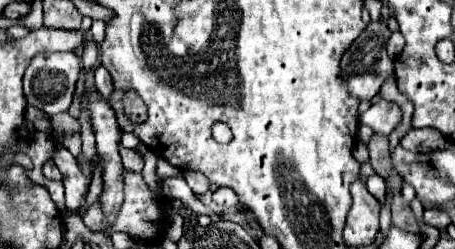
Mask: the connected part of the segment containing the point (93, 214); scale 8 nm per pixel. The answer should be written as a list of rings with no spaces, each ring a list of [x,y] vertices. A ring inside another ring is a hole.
[[[96,202],[90,210],[88,210],[88,214],[84,216],[84,222],[88,224],[88,228],[90,230],[96,230],[96,232],[100,232],[102,230],[102,210],[100,210],[100,204]]]

